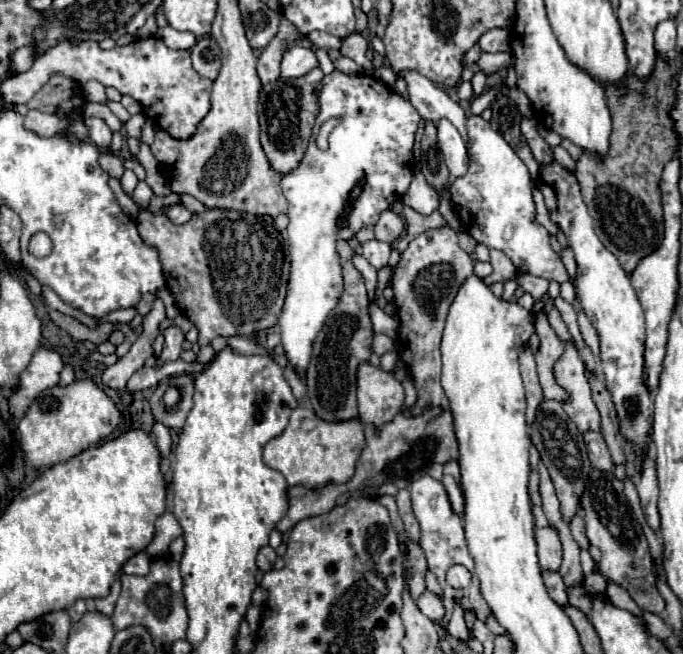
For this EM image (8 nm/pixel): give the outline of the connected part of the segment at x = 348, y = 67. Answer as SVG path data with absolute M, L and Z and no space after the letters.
M344 56L334 61L334 66L337 70L351 75L358 74L361 71L360 67L353 60Z

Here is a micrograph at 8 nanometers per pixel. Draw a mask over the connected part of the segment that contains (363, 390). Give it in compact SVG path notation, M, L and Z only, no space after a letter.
M361 364L357 372L357 402L361 420L381 426L401 412L405 392L393 374L371 364Z

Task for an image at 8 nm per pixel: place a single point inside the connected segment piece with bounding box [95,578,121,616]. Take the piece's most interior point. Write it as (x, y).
(105, 605)

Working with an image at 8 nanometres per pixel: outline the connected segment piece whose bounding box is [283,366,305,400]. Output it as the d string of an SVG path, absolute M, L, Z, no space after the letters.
M285 366L283 376L285 376L285 380L289 382L289 386L291 386L295 398L297 398L297 400L303 400L303 396L305 396L305 382L303 382L295 372L293 372L291 366Z

